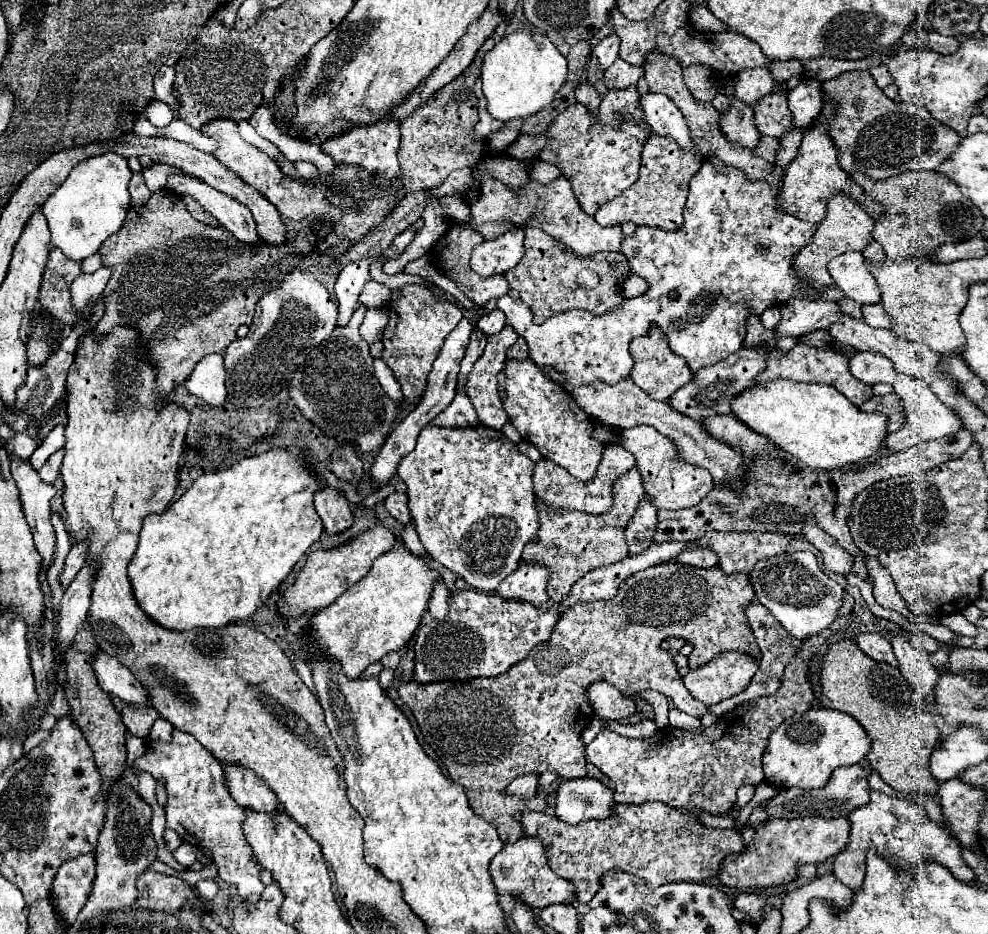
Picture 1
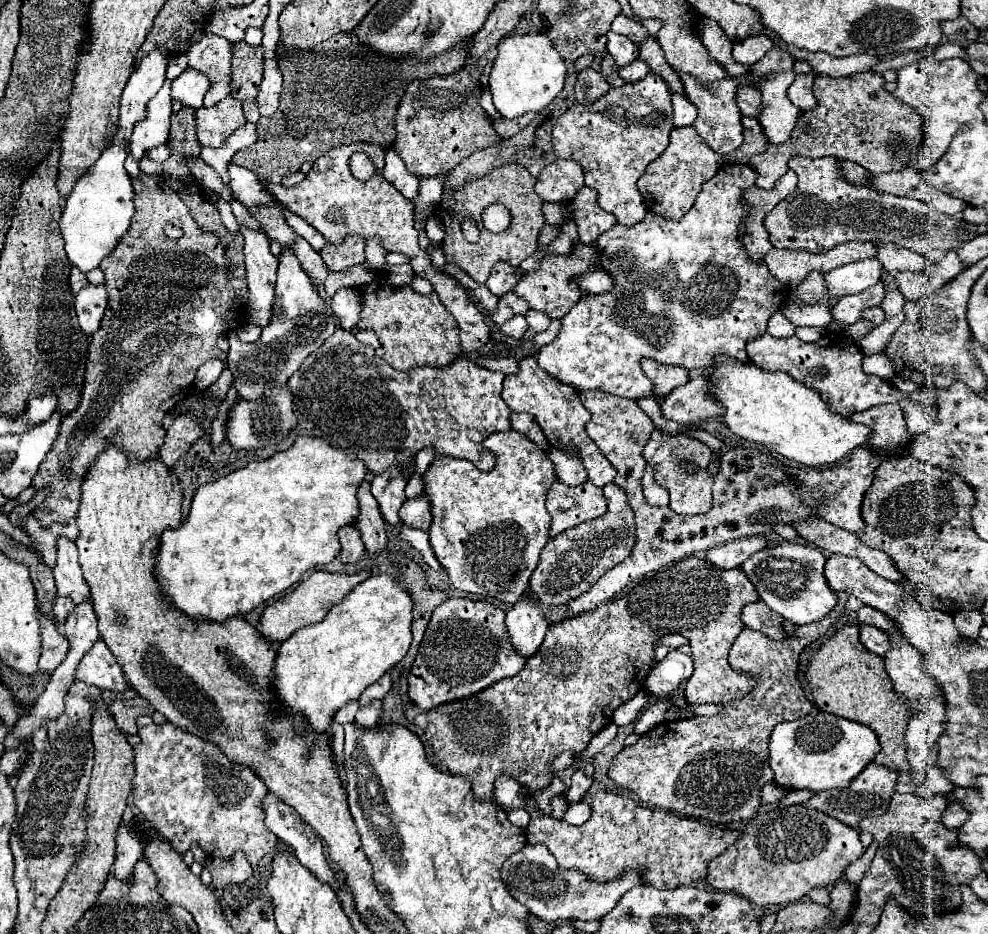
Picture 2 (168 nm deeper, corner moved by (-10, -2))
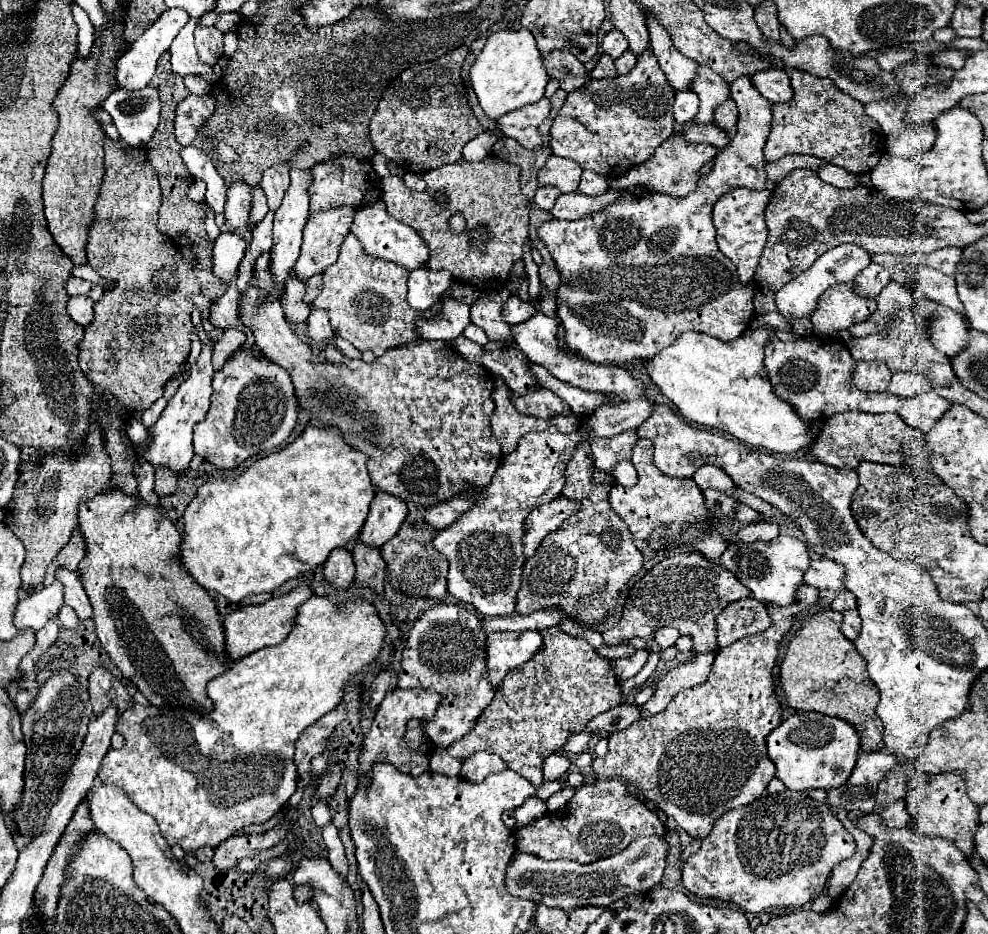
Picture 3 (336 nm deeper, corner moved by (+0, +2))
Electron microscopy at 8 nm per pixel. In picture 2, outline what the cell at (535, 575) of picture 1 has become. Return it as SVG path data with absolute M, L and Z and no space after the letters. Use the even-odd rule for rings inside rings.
M533 591L523 593L523 597L519 597L519 601L511 605L505 617L505 625L509 629L513 647L525 657L531 657L539 649L549 629L543 605Z

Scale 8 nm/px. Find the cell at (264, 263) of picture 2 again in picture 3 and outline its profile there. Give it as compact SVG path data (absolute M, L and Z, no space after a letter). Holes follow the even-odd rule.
M253 277L249 291L241 301L243 325L253 331L255 345L291 375L299 405L311 411L321 425L341 429L351 447L369 455L367 467L377 489L405 503L415 503L417 507L427 509L461 495L469 487L483 489L491 483L493 473L503 457L501 447L491 433L491 413L495 409L491 401L491 373L487 375L485 369L481 371L481 365L471 365L467 359L459 357L459 353L455 353L455 349L451 349L451 345L445 341L401 345L397 349L389 349L373 363L365 363L361 359L353 361L333 345L323 347L321 353L315 355L311 347L301 341L285 323L279 301L267 301L257 309L255 299L261 293L263 291L257 289Z

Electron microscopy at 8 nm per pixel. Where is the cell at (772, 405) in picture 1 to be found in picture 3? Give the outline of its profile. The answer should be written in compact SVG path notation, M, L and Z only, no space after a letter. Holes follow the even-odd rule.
M761 327L743 333L735 341L723 343L709 335L687 331L681 333L669 347L661 349L655 357L647 359L645 369L663 395L667 395L679 407L681 415L691 423L719 429L759 449L795 453L807 449L813 443L811 435L815 435L819 427L813 421L801 421L787 403L779 401L769 391L771 383L767 381L767 373L761 363L761 345L765 345L773 335L785 342L802 338L784 330ZM751 385L761 385L765 393L757 391L757 395L753 395Z

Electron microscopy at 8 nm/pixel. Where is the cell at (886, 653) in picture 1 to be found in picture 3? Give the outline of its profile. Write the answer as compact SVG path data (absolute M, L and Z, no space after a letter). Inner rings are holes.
M849 609L849 611L843 611L843 623L841 623L841 631L843 635L853 641L857 635L859 635L859 625L861 625L861 617L857 613L857 609Z

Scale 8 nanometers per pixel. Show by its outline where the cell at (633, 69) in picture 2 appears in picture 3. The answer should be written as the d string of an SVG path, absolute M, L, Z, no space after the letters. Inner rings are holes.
M627 49L619 59L615 59L617 73L621 73L621 75L629 73L629 71L635 67L635 63L637 63L637 55L635 55L631 49Z

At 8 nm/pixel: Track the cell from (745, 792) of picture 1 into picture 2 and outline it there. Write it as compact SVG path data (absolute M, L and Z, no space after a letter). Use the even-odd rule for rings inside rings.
M767 783L765 787L761 787L761 805L777 803L785 795L787 795L787 791L783 787L779 787L777 783Z

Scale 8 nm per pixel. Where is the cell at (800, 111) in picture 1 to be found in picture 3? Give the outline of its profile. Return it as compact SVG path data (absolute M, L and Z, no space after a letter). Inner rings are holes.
M781 69L757 71L755 75L751 75L751 83L771 103L783 103L793 97L789 75Z

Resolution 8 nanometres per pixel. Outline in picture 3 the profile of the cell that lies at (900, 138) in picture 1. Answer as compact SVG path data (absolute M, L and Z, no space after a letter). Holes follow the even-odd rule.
M791 71L791 87L793 87L791 101L771 105L773 119L765 143L765 161L777 161L791 153L803 153L819 157L837 167L843 167L845 171L855 175L869 173L871 169L875 169L875 165L883 157L883 131L871 117L863 113L863 105L859 101L847 97L845 93L839 93L839 89L835 89L835 83L831 83L831 79L819 79L805 71Z

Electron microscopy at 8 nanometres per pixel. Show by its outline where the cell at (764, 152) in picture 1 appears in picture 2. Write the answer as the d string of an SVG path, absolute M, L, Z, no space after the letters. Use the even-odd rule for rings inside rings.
M743 117L743 125L745 125L745 141L731 155L733 161L737 161L737 163L747 163L753 155L765 153L767 147L771 145L763 133L761 123L755 117Z

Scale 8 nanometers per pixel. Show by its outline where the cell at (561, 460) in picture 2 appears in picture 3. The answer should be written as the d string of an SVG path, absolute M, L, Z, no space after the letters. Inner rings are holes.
M585 441L579 445L579 449L575 449L575 457L571 459L571 465L567 465L565 487L561 495L575 499L579 509L575 515L567 517L561 527L549 533L533 559L525 563L515 607L519 615L531 615L539 609L559 609L575 623L603 623L607 617L613 617L619 593L625 583L631 581L643 567L643 555L635 547L631 531L607 501L611 485L593 483L589 477L589 471L594 468L594 462L589 456L591 447Z

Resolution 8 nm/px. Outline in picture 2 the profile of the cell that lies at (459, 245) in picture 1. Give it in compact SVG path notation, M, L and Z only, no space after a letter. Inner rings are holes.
M509 291L509 293L505 293L505 295L499 297L499 309L493 315L493 321L495 323L503 323L503 321L511 319L517 313L525 313L527 309L529 309L527 301L523 297L519 297L519 295L515 295L513 291Z

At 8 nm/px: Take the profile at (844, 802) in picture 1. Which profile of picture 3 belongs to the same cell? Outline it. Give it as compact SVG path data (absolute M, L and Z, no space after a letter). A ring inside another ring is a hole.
M869 751L861 753L859 761L847 779L845 785L829 791L829 805L835 809L847 811L863 811L873 813L877 785L887 777L887 773L895 767L895 755L885 751Z

